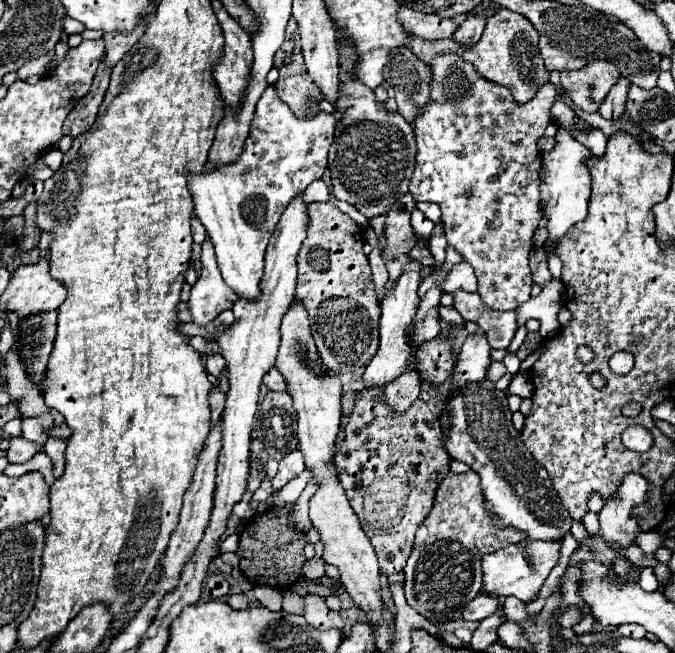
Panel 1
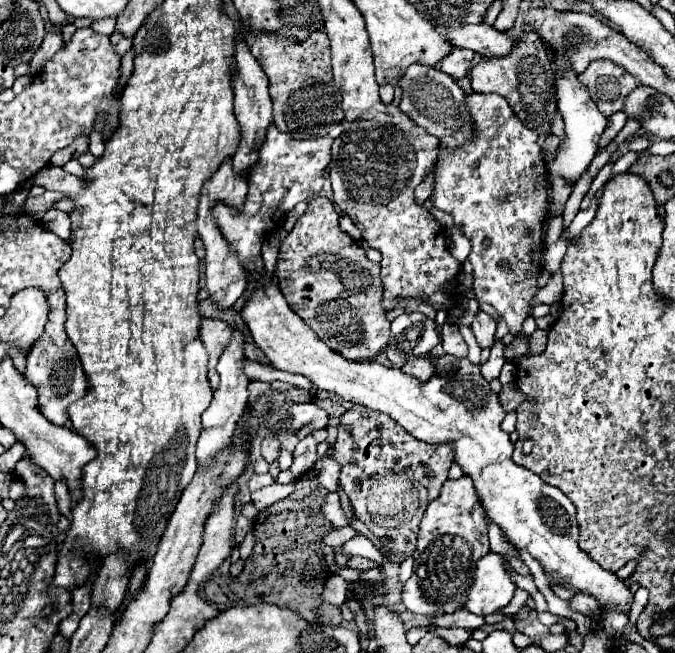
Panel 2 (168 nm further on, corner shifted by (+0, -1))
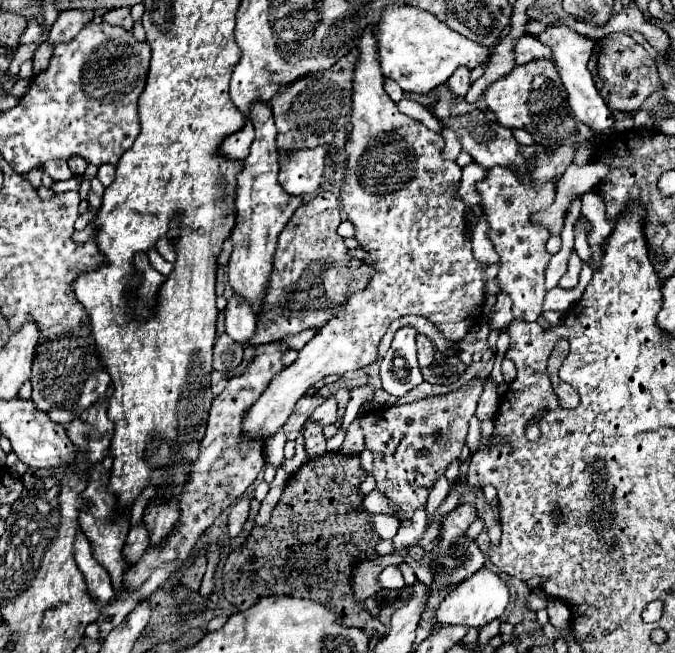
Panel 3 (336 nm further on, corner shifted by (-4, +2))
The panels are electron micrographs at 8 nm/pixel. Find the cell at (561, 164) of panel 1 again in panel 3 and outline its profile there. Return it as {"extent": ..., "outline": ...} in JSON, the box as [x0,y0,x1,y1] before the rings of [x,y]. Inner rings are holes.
{"extent":[539,27,615,135],"outline":[[[549,27],[543,35],[539,35],[539,41],[543,45],[547,45],[553,53],[553,63],[557,67],[557,73],[563,81],[563,87],[569,95],[569,107],[575,115],[575,119],[579,119],[581,123],[589,125],[589,129],[595,133],[595,135],[601,135],[601,133],[607,133],[613,125],[615,125],[615,119],[609,111],[609,107],[605,105],[603,97],[599,95],[599,91],[595,89],[595,83],[593,83],[593,77],[587,69],[587,61],[591,57],[591,49],[593,49],[593,41],[571,31],[569,27]]]}

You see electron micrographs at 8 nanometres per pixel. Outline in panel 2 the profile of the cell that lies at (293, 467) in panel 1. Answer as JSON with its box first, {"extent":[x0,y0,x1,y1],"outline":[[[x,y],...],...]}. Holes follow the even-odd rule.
{"extent":[291,436,319,478],"outline":[[[307,436],[297,444],[297,448],[293,452],[291,472],[295,474],[295,478],[299,478],[303,472],[309,472],[313,468],[315,460],[319,460],[319,456],[317,456],[317,440],[313,436]]]}

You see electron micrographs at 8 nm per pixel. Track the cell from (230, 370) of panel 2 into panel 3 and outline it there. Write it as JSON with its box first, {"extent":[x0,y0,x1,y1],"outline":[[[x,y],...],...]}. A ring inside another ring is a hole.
{"extent":[225,297,257,345],"outline":[[[231,297],[225,309],[225,333],[239,345],[249,345],[257,329],[257,317],[239,301],[239,297]]]}

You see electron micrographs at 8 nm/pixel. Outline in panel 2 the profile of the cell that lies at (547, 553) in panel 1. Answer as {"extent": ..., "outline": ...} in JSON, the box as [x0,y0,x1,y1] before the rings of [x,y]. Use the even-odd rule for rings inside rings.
{"extent":[463,552,515,616],"outline":[[[489,552],[475,566],[475,580],[469,588],[463,608],[477,616],[487,616],[507,606],[513,598],[513,592],[515,582],[505,570],[505,558]]]}

